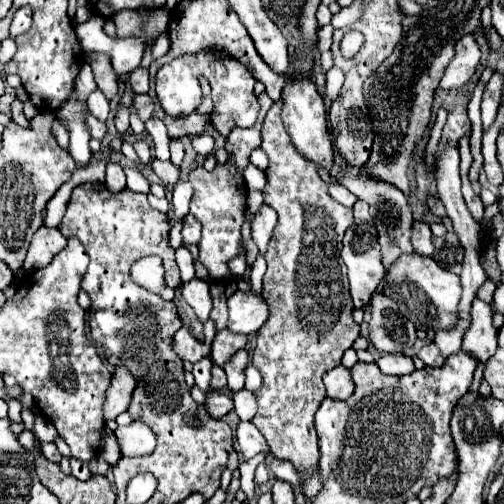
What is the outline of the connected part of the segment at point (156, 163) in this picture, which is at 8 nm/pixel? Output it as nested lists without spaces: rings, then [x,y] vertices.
[[[154,158],[150,166],[152,166],[154,174],[156,174],[166,186],[174,186],[174,184],[180,180],[180,168],[174,166],[172,162],[162,162],[162,160]]]

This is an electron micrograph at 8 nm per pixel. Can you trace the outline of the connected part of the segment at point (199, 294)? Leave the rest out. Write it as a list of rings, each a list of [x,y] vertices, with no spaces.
[[[192,278],[190,282],[180,286],[180,292],[184,300],[192,306],[200,322],[206,322],[212,310],[212,300],[210,300],[210,284],[200,278]]]

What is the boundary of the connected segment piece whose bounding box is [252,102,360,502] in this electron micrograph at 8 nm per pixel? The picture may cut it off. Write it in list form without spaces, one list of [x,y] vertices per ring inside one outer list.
[[[274,102],[262,124],[262,148],[270,158],[270,164],[266,168],[268,184],[264,188],[264,200],[268,206],[272,206],[278,212],[278,224],[268,244],[268,252],[264,256],[268,262],[268,270],[264,274],[264,298],[268,302],[270,316],[266,324],[258,330],[256,350],[252,354],[252,364],[260,370],[264,378],[262,388],[254,392],[258,402],[258,412],[252,418],[252,422],[264,434],[274,458],[294,464],[296,472],[300,474],[304,496],[308,502],[312,502],[312,498],[316,498],[322,486],[320,466],[318,466],[320,462],[318,436],[314,428],[314,414],[320,408],[322,400],[326,398],[322,376],[328,370],[340,366],[344,350],[352,346],[360,330],[360,326],[352,320],[354,306],[348,292],[346,266],[340,258],[342,238],[344,238],[344,232],[354,222],[354,212],[352,208],[346,208],[328,196],[326,182],[318,176],[316,164],[308,162],[296,150],[296,146],[292,146],[292,138],[286,134],[280,120],[280,108],[282,104]]]

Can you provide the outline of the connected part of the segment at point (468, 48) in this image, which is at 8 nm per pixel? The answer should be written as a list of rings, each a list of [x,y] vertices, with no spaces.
[[[464,34],[454,46],[454,58],[448,64],[448,68],[444,70],[444,76],[440,80],[440,88],[454,90],[454,88],[464,86],[472,78],[478,60],[480,60],[480,50],[478,50],[474,36]]]

